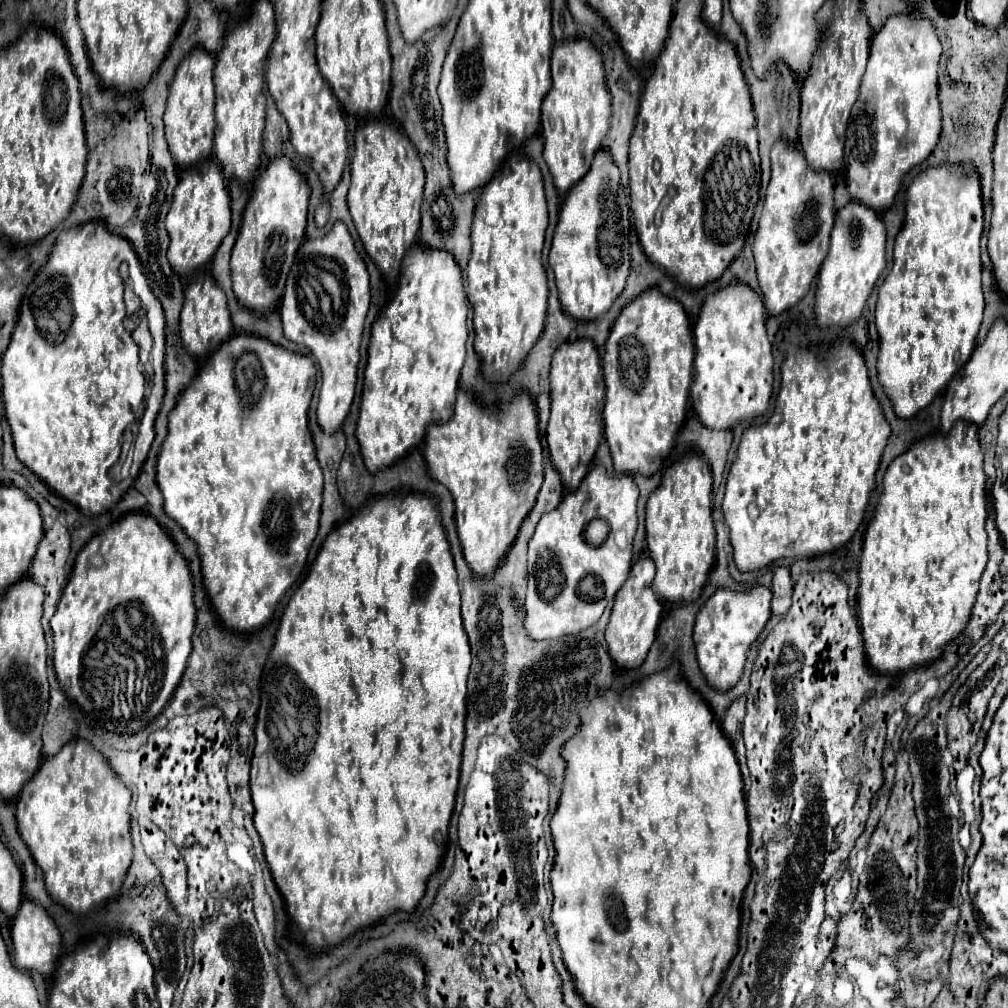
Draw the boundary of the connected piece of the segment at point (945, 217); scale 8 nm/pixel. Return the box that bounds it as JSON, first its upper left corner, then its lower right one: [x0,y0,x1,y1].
[876,166,984,418]

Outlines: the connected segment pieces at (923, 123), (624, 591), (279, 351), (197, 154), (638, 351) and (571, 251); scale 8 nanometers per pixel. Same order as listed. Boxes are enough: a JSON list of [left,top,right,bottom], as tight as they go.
[[844,14,940,210],[606,556,662,668],[156,334,324,632],[164,50,216,166],[602,286,694,476],[548,148,630,320]]

